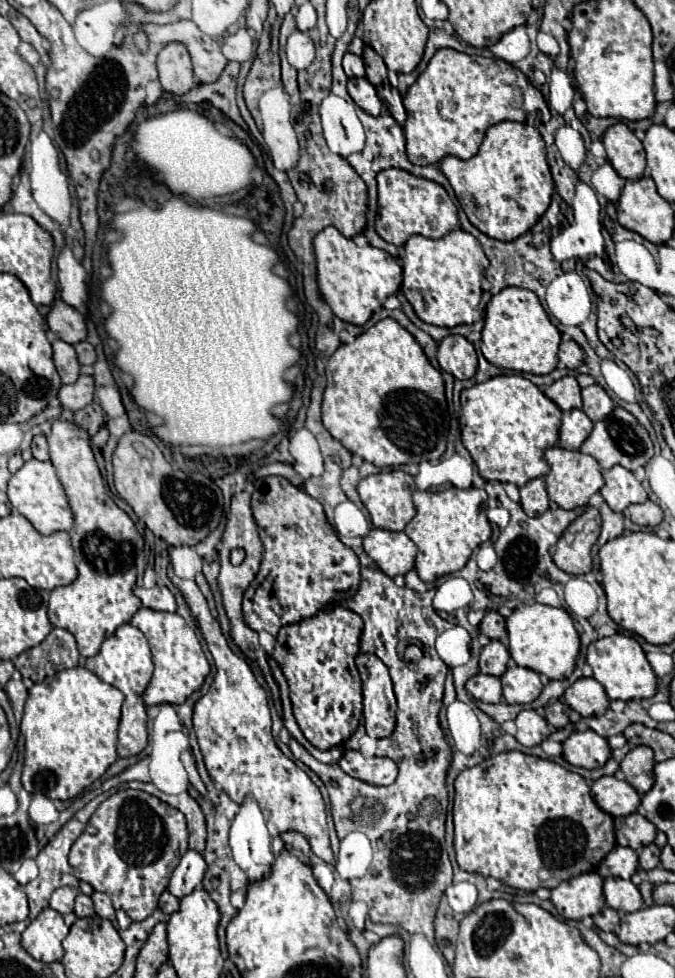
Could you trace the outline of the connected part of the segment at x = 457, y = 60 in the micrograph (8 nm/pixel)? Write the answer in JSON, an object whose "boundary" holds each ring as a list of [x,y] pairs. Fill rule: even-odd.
{"boundary":[[[442,47],[434,53],[426,69],[418,75],[416,83],[404,95],[404,107],[408,113],[404,125],[406,155],[414,165],[436,165],[446,155],[454,155],[460,159],[474,157],[486,129],[494,123],[520,121],[532,127],[540,127],[550,119],[550,109],[542,93],[528,81],[528,77],[520,69],[498,57],[466,55],[448,47]]]}

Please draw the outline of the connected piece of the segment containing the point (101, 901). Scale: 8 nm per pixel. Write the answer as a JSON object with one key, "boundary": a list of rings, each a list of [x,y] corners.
{"boundary":[[[94,891],[90,897],[92,897],[92,901],[94,901],[96,913],[98,913],[100,917],[104,917],[104,919],[110,919],[110,921],[114,923],[114,921],[116,921],[116,911],[114,911],[114,907],[112,907],[110,897],[104,895],[104,893],[96,893],[96,891]]]}

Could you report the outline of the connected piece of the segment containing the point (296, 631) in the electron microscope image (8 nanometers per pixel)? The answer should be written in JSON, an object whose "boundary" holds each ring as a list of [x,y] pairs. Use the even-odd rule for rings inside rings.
{"boundary":[[[334,603],[332,607],[322,607],[310,619],[284,625],[276,635],[272,655],[290,685],[294,717],[304,737],[318,749],[342,745],[362,719],[362,685],[354,665],[362,625],[360,615]]]}

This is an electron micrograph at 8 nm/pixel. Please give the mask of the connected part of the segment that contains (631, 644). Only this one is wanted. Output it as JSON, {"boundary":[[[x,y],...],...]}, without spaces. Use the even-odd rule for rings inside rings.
{"boundary":[[[614,635],[614,637],[602,637],[588,647],[586,655],[588,665],[594,671],[594,679],[604,687],[606,695],[610,699],[650,699],[656,695],[656,685],[658,677],[652,671],[640,643],[632,635]]]}

